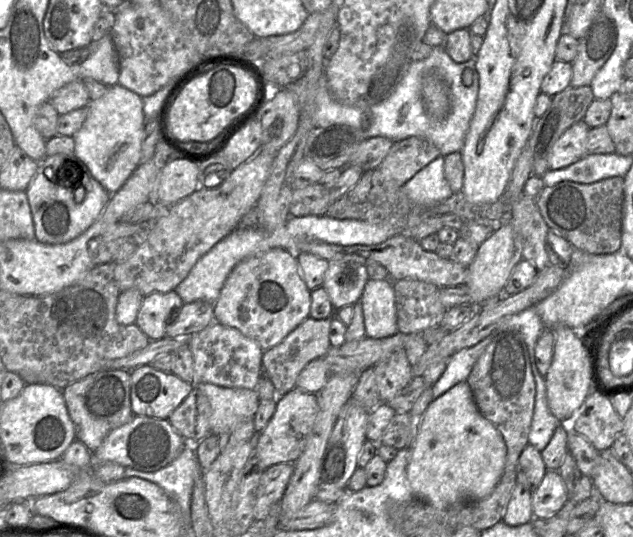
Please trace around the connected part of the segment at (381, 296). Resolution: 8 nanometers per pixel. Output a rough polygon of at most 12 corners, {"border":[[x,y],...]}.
{"border":[[369,279],[360,298],[368,338],[398,332],[391,279]]}

